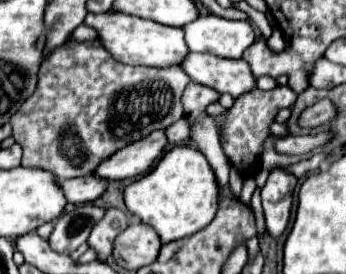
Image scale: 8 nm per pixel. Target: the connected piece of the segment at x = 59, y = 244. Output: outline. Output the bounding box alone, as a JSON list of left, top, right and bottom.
[49,206,105,254]

